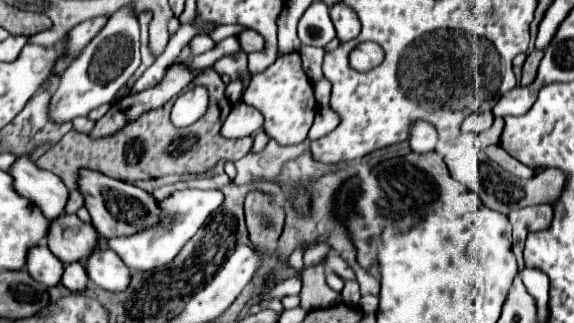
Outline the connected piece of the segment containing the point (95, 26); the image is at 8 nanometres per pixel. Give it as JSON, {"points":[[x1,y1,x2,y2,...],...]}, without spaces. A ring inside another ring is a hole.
{"points":[[98,16,92,20,86,20,82,24,78,24,76,28,72,28,68,32,68,56,64,58,64,62,72,60,74,56,80,54,80,50,102,30,102,26,108,22,106,16]]}

